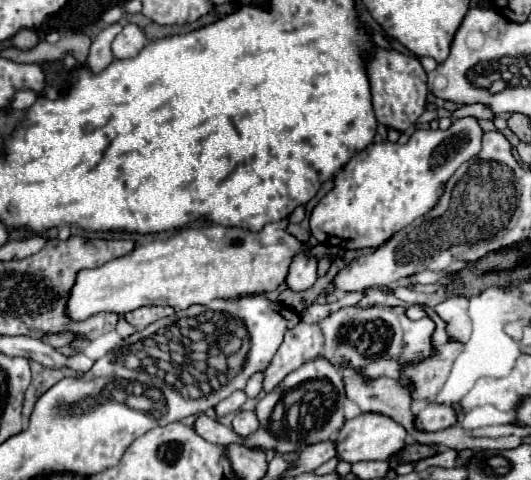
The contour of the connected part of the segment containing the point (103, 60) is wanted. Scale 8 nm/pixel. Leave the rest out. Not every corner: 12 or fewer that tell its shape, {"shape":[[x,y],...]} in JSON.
{"shape":[[121,24],[107,26],[91,44],[85,68],[101,72],[113,62],[111,42]]}

